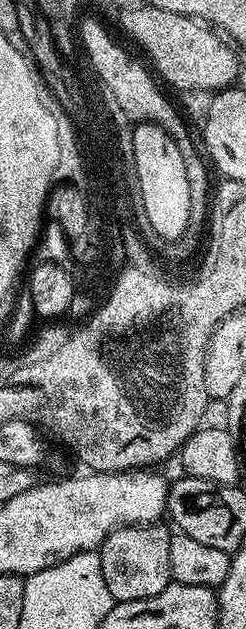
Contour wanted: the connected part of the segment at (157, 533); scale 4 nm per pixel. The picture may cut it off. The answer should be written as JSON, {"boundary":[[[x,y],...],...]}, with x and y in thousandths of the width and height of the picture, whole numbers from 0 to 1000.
{"boundary":[[[642,830],[634,833],[512,833],[504,839],[472,839],[435,857],[411,863],[402,882],[411,886],[411,898],[419,900],[419,925],[435,925],[435,938],[451,938],[463,955],[488,957],[496,954],[577,954],[581,951],[614,951],[630,944],[646,944],[687,930],[703,922],[695,913],[695,862],[687,860],[695,846],[683,838],[667,839],[667,831]]]}

